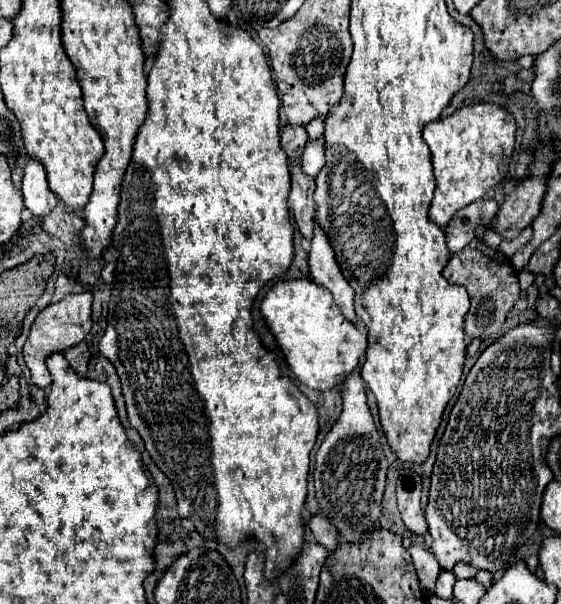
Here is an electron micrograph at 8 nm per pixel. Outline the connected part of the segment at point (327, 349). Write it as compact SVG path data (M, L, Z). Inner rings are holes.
M288 279L272 285L260 305L260 315L282 349L290 371L310 389L328 391L340 385L366 353L366 329L346 321L332 295L310 279Z

